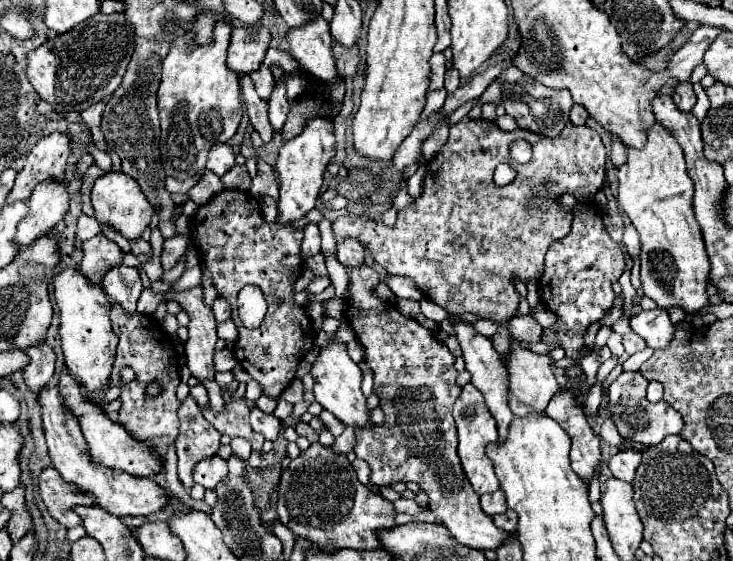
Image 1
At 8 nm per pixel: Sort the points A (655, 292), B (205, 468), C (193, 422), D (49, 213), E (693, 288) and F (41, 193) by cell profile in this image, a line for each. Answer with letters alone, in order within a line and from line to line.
A E
B
C
D F

